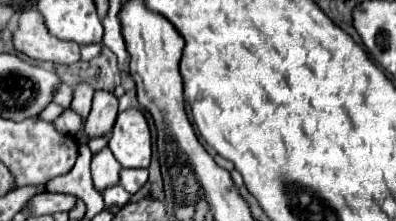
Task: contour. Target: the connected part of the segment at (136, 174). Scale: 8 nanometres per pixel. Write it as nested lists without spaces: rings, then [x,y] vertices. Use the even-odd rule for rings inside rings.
[[[121,169],[119,183],[133,195],[147,183],[147,169]]]

